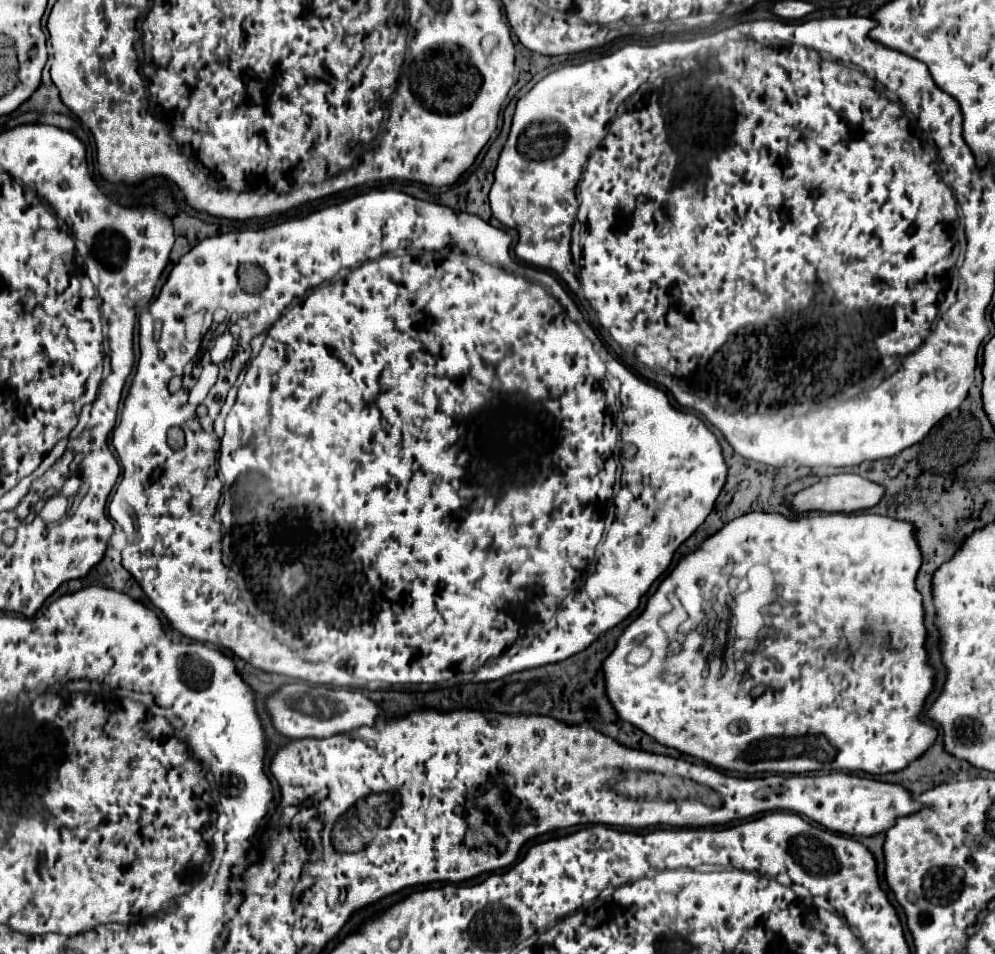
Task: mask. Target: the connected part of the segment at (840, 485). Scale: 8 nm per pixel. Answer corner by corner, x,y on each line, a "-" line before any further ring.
841,473
821,481
809,489
799,491
793,497
795,511
837,511
855,513
871,509
883,499
883,485
867,481
853,473

